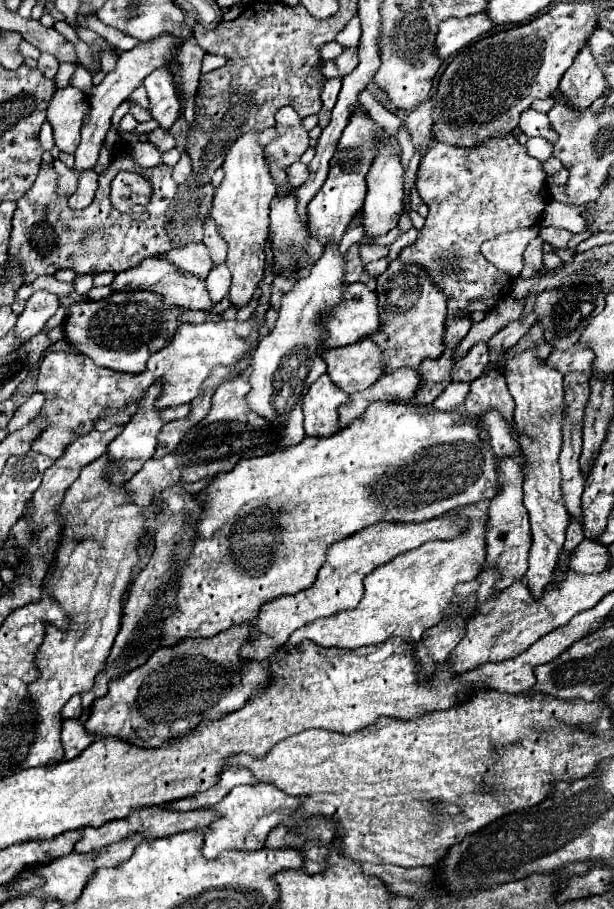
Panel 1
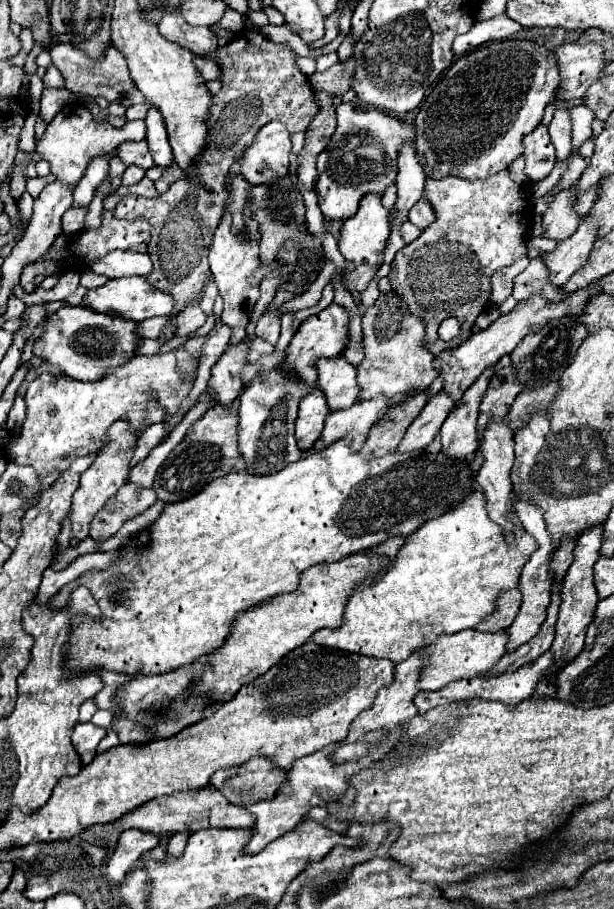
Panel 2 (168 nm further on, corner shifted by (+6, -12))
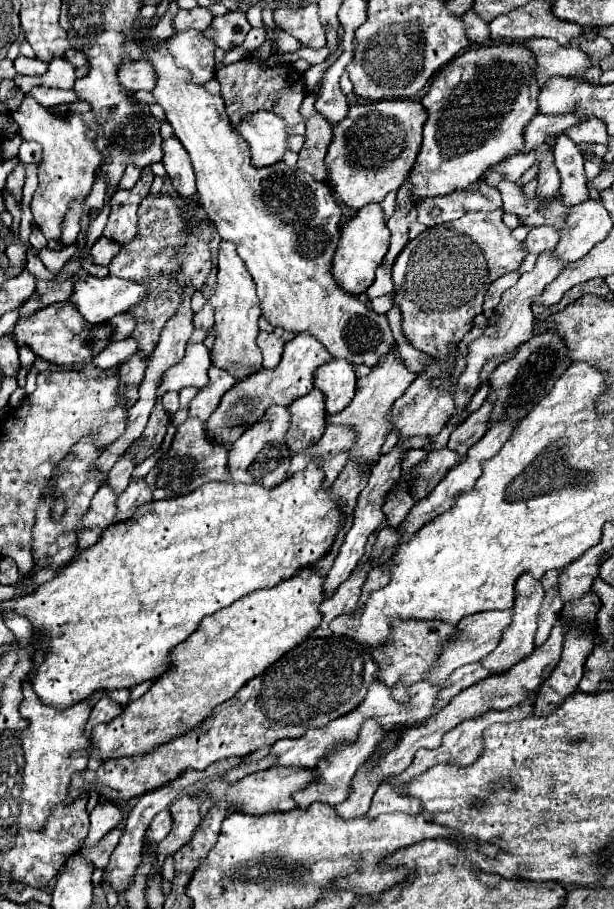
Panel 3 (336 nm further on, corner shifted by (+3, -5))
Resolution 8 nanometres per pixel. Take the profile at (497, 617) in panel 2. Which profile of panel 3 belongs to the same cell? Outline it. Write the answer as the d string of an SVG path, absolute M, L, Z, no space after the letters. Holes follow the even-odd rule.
M482 611L476 615L468 615L464 617L458 627L464 629L464 633L468 633L468 641L452 641L452 645L444 645L444 653L440 653L440 661L436 661L436 669L432 669L432 673L428 673L428 681L446 681L452 671L456 671L458 667L466 665L466 663L476 663L482 657L486 657L490 651L496 649L502 631L510 625L512 621L512 611Z

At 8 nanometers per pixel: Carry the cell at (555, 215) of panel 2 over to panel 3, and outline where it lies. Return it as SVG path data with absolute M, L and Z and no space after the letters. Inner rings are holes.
M536 227L536 229L530 229L526 241L522 241L524 249L528 253L534 253L534 255L540 255L544 253L544 249L554 249L556 243L560 239L560 231L556 231L554 227Z

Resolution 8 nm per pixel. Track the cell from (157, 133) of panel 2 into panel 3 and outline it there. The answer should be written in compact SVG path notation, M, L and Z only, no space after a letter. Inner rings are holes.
M164 139L162 149L164 149L162 163L166 167L168 177L172 179L174 189L178 191L180 197L196 201L194 171L192 171L192 163L190 163L186 149L182 147L182 143L178 139Z

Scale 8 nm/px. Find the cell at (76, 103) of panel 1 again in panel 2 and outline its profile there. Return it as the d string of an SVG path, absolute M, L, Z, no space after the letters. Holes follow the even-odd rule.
M69 104L65 106L63 110L59 110L53 120L49 122L39 146L37 146L37 152L41 154L43 160L49 162L51 166L51 172L65 184L77 184L89 164L89 160L93 156L101 156L101 154L109 154L113 152L121 142L125 140L143 140L147 136L145 132L145 122L143 120L133 120L133 122L127 122L121 130L113 128L111 124L107 122L95 122L91 112L87 110L87 106L83 104Z

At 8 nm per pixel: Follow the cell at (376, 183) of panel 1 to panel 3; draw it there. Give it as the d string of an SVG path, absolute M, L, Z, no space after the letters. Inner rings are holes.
M370 203L362 207L356 213L356 217L342 227L340 243L332 265L332 277L340 281L340 289L348 289L348 293L356 293L356 295L366 293L366 289L374 283L374 273L388 251L388 239L390 239L390 231L384 223L384 213L378 203Z

